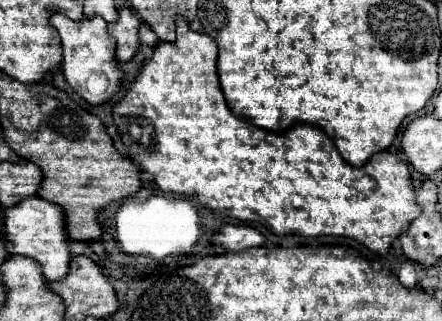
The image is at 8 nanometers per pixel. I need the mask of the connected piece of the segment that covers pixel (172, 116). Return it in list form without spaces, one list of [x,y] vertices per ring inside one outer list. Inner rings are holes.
[[[180,19],[178,21],[178,29],[176,29],[176,43],[160,43],[154,49],[154,55],[150,59],[150,63],[146,63],[142,67],[142,71],[138,73],[136,81],[132,83],[132,87],[128,89],[126,97],[114,107],[114,123],[118,127],[118,133],[124,141],[124,145],[130,151],[130,159],[146,173],[150,173],[154,177],[154,183],[158,185],[158,189],[162,193],[176,193],[182,197],[196,197],[200,205],[212,209],[212,211],[220,211],[226,217],[238,219],[238,221],[252,221],[252,223],[260,223],[264,225],[268,231],[272,231],[274,235],[304,235],[304,237],[318,237],[318,235],[338,235],[338,237],[350,237],[360,241],[364,247],[368,247],[370,251],[378,253],[378,255],[386,255],[392,241],[396,237],[400,237],[412,223],[412,219],[416,219],[420,215],[420,205],[416,203],[416,193],[414,193],[414,185],[410,179],[410,171],[408,165],[402,163],[394,153],[390,151],[382,151],[378,155],[374,155],[364,167],[350,167],[340,155],[338,149],[334,147],[334,143],[330,141],[330,137],[316,125],[294,125],[288,129],[288,133],[272,133],[272,131],[264,131],[260,127],[254,127],[248,121],[242,121],[238,117],[234,117],[234,113],[228,109],[226,99],[222,95],[222,87],[220,87],[220,79],[218,79],[218,47],[216,43],[206,35],[206,33],[192,33],[190,27],[186,27],[186,21]]]

